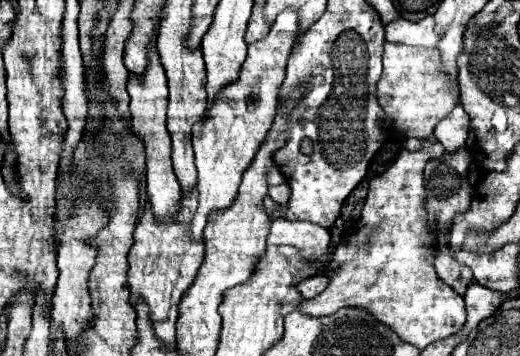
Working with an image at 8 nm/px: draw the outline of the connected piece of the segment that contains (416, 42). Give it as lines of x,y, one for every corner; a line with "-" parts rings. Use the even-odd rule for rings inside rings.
425,16
419,22
409,22
405,18
395,20
393,24
385,26
387,42
401,42
409,46
427,46
433,48
439,44
441,34
435,30
433,16

